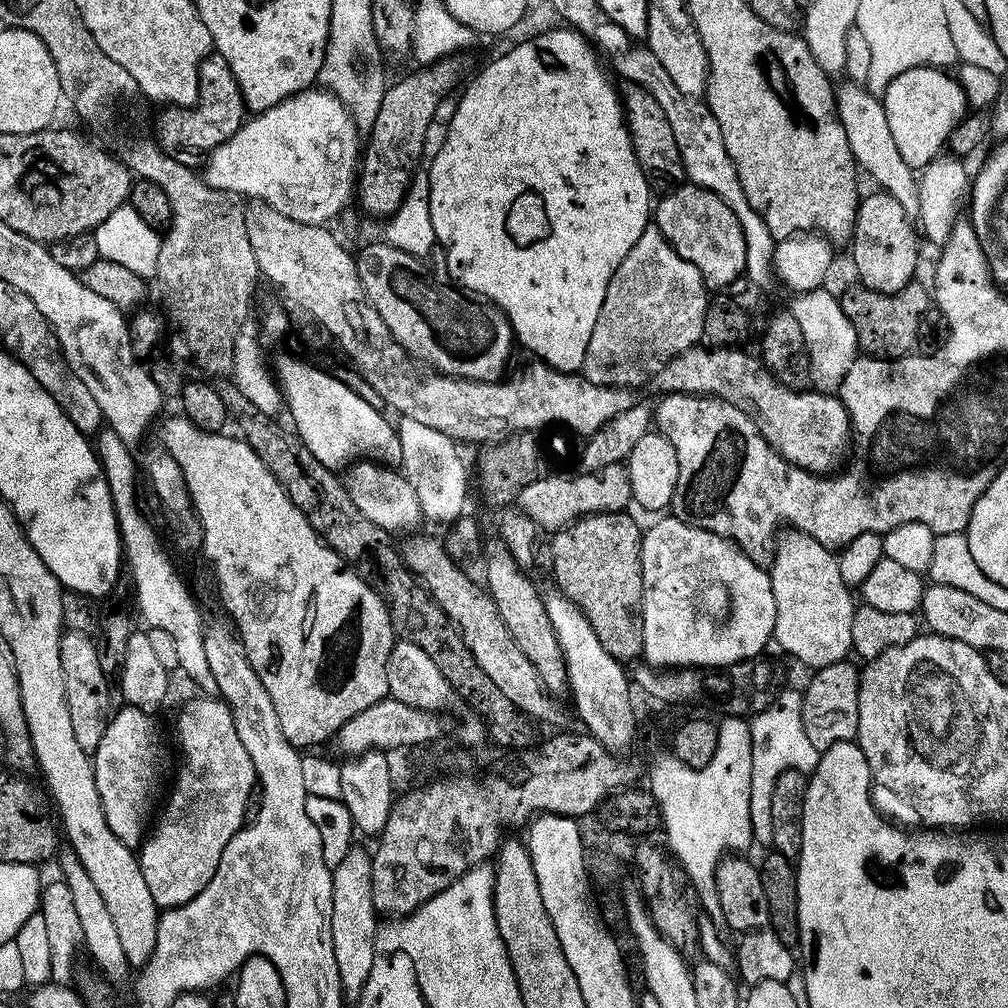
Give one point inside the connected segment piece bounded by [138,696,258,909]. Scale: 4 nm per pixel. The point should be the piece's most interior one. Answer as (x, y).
(207, 805)

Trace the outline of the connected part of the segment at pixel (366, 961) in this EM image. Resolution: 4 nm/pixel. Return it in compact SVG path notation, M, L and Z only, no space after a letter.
M352 846L342 862L332 869L332 909L330 910L330 934L334 938L334 958L338 961L338 978L342 982L342 990L349 1001L359 1001L362 990L366 986L366 978L370 978L370 966L374 966L374 954L376 953L376 933L378 931L378 913L374 906L373 879L371 877L372 856L364 853L358 846Z

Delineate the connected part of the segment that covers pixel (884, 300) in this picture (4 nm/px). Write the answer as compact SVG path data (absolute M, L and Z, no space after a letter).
M859 282L853 283L853 285L853 288L846 289L842 294L839 293L838 299L846 318L850 318L850 322L858 334L861 349L869 357L878 360L903 360L904 357L913 355L917 351L918 341L921 339L921 329L925 323L924 315L928 312L928 304L930 308L929 289L927 292L919 282L913 282L902 290L898 290L896 295L891 296L882 294L878 290L870 290Z

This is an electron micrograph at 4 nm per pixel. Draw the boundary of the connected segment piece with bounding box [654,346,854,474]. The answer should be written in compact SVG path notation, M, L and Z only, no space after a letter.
M697 346L684 352L678 358L671 360L662 371L654 377L654 385L660 394L670 392L690 392L694 396L717 396L719 400L738 406L752 417L758 430L766 438L766 442L774 451L785 456L792 464L804 468L807 472L817 474L832 474L837 471L840 463L845 463L844 455L850 452L853 443L852 418L848 407L844 405L839 395L829 394L824 390L800 390L791 388L779 376L772 373L771 368L763 359L751 356L740 348L713 348Z

